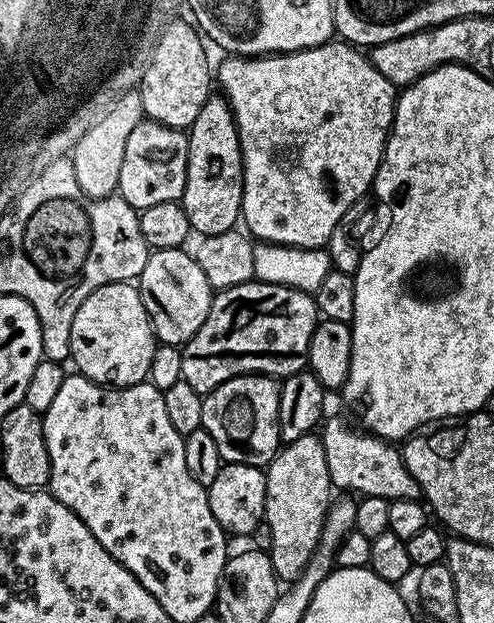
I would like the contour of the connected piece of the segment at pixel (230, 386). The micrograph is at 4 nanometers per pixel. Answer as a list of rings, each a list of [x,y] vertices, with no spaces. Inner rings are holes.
[[[241,374],[203,397],[202,429],[208,431],[212,440],[216,440],[223,463],[239,462],[265,467],[278,453],[279,389],[279,383],[265,374]]]

